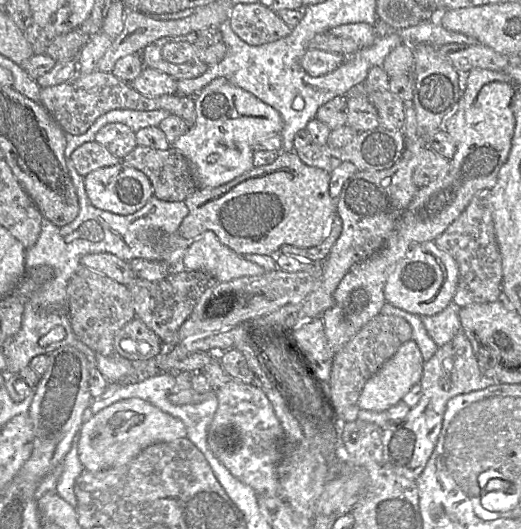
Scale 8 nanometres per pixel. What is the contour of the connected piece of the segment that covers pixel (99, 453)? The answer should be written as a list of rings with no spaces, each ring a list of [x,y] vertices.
[[[130,398],[117,401],[94,414],[79,431],[78,456],[84,470],[98,472],[122,467],[148,446],[187,436],[184,423],[151,403]]]

